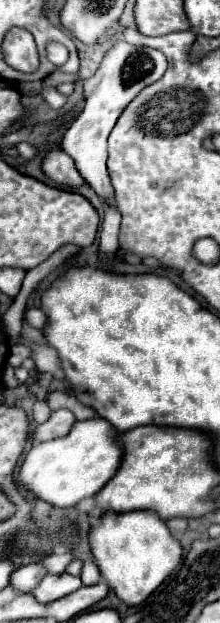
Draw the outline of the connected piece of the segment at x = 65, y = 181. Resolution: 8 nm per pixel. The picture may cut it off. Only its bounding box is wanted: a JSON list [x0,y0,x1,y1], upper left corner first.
[42,147,84,187]

